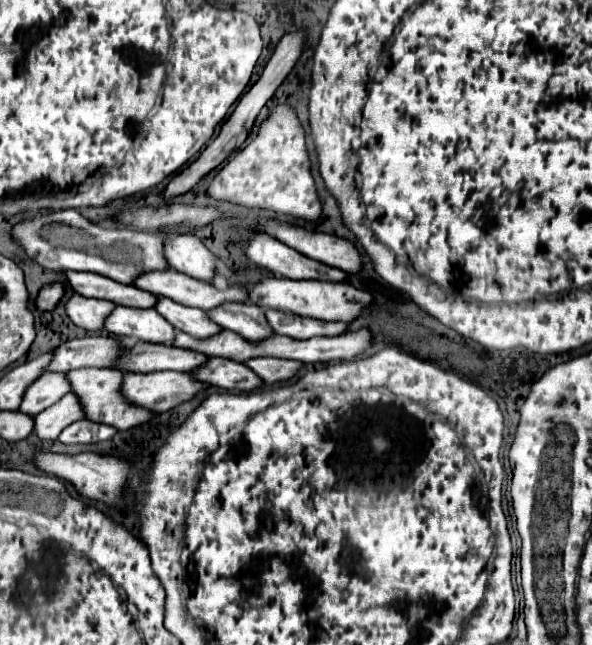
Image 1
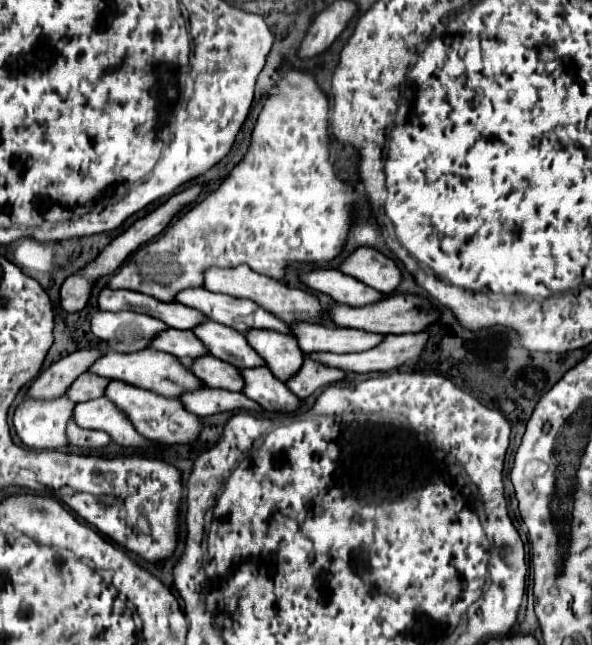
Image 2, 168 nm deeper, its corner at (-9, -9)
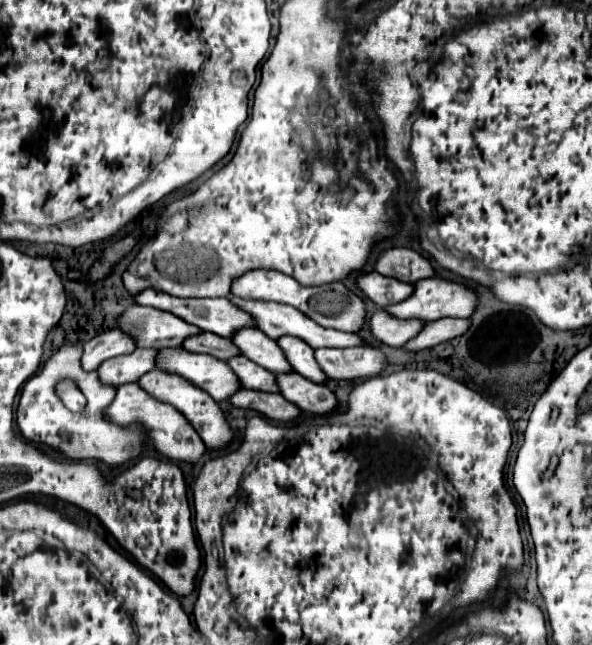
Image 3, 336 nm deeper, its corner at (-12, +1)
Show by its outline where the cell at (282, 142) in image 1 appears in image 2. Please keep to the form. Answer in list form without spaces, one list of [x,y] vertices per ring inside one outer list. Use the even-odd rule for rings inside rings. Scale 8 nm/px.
[[[285,71],[283,79],[279,81],[279,85],[273,89],[273,93],[269,95],[263,111],[259,113],[259,119],[257,119],[257,125],[253,129],[253,135],[251,135],[251,147],[245,155],[245,159],[229,173],[229,177],[219,185],[217,191],[209,193],[207,199],[203,199],[199,205],[195,205],[187,215],[183,215],[171,229],[167,229],[159,239],[139,247],[109,279],[107,279],[107,285],[111,289],[131,289],[131,291],[139,291],[139,293],[145,293],[145,295],[151,295],[159,301],[173,301],[173,295],[175,291],[181,291],[181,289],[187,289],[187,287],[201,287],[201,275],[205,271],[205,267],[211,267],[211,265],[217,265],[217,267],[237,267],[241,263],[249,265],[253,271],[257,273],[263,273],[263,275],[269,275],[273,279],[281,279],[289,261],[297,261],[297,263],[327,263],[331,259],[335,259],[341,249],[343,249],[343,243],[347,239],[347,231],[349,231],[349,225],[351,225],[351,205],[353,201],[356,201],[356,197],[359,191],[356,186],[347,186],[345,183],[341,183],[337,177],[335,177],[335,169],[329,161],[329,135],[327,135],[327,115],[329,115],[329,103],[327,103],[327,97],[325,93],[317,87],[315,79],[307,73],[299,73],[299,71]]]

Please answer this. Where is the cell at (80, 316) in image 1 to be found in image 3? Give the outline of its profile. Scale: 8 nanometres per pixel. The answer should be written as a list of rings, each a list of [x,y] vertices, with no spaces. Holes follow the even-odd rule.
[[[134,305],[128,311],[124,311],[124,315],[118,321],[118,327],[126,329],[126,333],[136,337],[138,347],[150,349],[182,347],[182,343],[188,337],[200,335],[202,331],[172,313],[140,305]]]

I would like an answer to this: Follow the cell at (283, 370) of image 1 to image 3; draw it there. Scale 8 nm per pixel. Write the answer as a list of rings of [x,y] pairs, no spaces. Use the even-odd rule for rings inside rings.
[[[350,347],[350,349],[316,349],[316,359],[330,379],[370,379],[380,375],[388,359],[380,349]]]

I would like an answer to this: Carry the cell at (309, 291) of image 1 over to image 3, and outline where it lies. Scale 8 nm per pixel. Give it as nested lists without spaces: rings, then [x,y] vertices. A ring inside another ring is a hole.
[[[440,277],[422,279],[414,285],[412,297],[408,297],[402,303],[386,307],[388,313],[392,313],[398,319],[422,319],[422,321],[436,321],[444,317],[470,317],[478,307],[478,293],[464,285],[464,283],[452,283]]]

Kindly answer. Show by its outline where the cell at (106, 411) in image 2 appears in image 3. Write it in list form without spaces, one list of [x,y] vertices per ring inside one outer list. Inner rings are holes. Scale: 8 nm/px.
[[[126,383],[126,385],[118,387],[116,399],[108,407],[106,417],[122,427],[128,427],[132,423],[142,423],[144,429],[148,427],[150,441],[156,445],[156,449],[164,457],[168,457],[172,461],[186,461],[190,465],[196,465],[200,461],[200,457],[206,453],[206,447],[204,447],[200,435],[196,433],[196,429],[190,425],[190,421],[176,407],[150,397],[138,383]]]

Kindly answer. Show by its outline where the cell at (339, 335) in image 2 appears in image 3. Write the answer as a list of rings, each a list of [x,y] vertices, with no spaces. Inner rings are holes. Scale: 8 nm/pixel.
[[[378,309],[374,313],[374,317],[370,319],[370,327],[374,337],[390,347],[402,347],[404,343],[408,343],[410,339],[416,337],[416,333],[420,333],[424,329],[424,321],[420,319],[396,319],[390,313],[384,313],[382,309]]]

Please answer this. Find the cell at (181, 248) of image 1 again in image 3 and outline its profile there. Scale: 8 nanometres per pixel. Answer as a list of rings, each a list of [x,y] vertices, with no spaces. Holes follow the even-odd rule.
[[[254,269],[248,271],[244,277],[234,279],[232,283],[232,293],[242,299],[252,299],[252,301],[274,301],[274,303],[284,303],[292,305],[310,319],[314,319],[322,327],[332,327],[338,331],[350,331],[358,333],[364,327],[366,321],[366,303],[360,295],[352,293],[344,283],[328,283],[328,285],[318,285],[318,287],[304,287],[296,279],[280,273],[280,271],[266,271],[266,269]]]

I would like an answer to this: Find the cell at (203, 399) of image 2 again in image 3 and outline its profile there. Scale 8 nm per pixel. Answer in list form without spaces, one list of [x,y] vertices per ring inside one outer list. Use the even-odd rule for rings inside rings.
[[[240,389],[230,399],[230,403],[236,405],[236,407],[252,409],[252,411],[262,413],[264,417],[268,417],[272,421],[280,421],[280,423],[292,423],[292,421],[296,421],[302,415],[302,411],[294,403],[286,401],[278,393],[264,393],[264,391]]]

